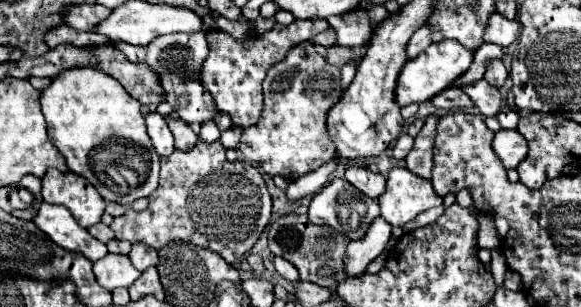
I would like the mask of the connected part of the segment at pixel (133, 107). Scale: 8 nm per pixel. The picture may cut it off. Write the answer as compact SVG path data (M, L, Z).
M79 66L79 68L69 68L63 70L61 74L51 80L39 96L43 116L47 120L47 132L51 142L57 146L57 150L65 156L67 166L71 172L81 174L87 178L99 194L109 200L109 202L119 202L119 204L131 204L133 200L141 196L149 196L159 184L160 157L151 160L153 166L148 173L147 180L141 184L119 184L109 186L107 182L99 182L89 166L89 150L103 146L109 138L125 138L125 140L139 145L143 148L152 149L151 138L147 133L145 118L141 114L141 104L127 94L127 90L111 78L109 74L93 68L93 66Z

